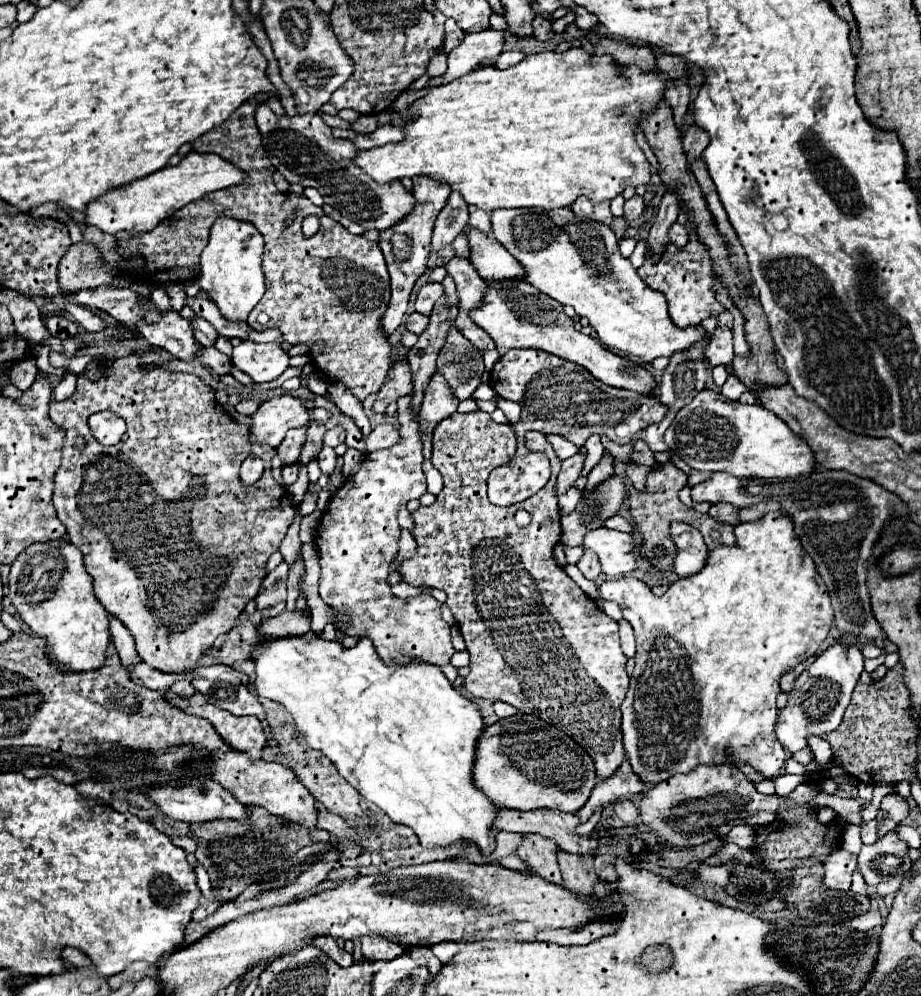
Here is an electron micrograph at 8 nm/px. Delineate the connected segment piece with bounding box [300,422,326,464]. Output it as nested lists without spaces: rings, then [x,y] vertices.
[[[310,422],[308,434],[306,434],[306,444],[304,444],[302,454],[300,454],[302,464],[308,464],[310,460],[314,460],[318,456],[318,452],[322,450],[324,434],[326,434],[326,428],[322,428],[320,422]]]

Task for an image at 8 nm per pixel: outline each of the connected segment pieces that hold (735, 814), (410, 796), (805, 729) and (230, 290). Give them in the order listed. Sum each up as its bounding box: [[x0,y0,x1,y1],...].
[[640,764,792,848],[254,636,500,856],[776,642,864,752],[200,218,264,322]]

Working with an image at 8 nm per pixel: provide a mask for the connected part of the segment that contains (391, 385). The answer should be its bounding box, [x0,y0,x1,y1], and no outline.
[374,358,414,414]

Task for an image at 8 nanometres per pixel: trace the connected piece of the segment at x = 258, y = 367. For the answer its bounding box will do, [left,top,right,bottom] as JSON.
[232,340,290,384]

